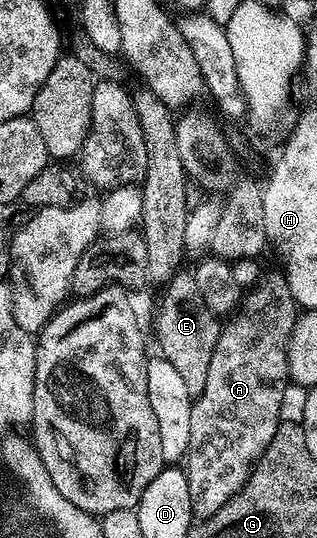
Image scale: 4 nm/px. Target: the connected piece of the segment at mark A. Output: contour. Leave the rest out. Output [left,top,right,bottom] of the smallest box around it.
[186,269,298,520]

